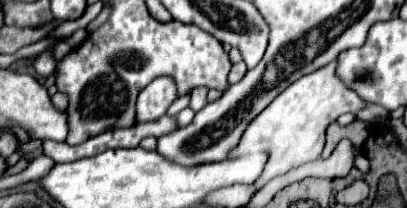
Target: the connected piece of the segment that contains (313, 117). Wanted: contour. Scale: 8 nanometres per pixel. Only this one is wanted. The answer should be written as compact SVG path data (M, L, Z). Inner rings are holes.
M335 60L329 66L323 66L315 72L299 78L285 92L281 92L269 104L269 108L265 108L247 126L239 146L229 154L229 158L245 156L245 154L251 154L257 150L267 150L271 156L263 170L263 176L257 182L257 186L261 188L271 178L285 174L287 170L291 170L299 164L321 158L321 152L325 146L325 128L345 112L355 112L357 118L365 120L365 122L371 122L375 116L385 114L385 110L381 106L361 100L351 88L345 86L345 82L337 76L337 60Z

